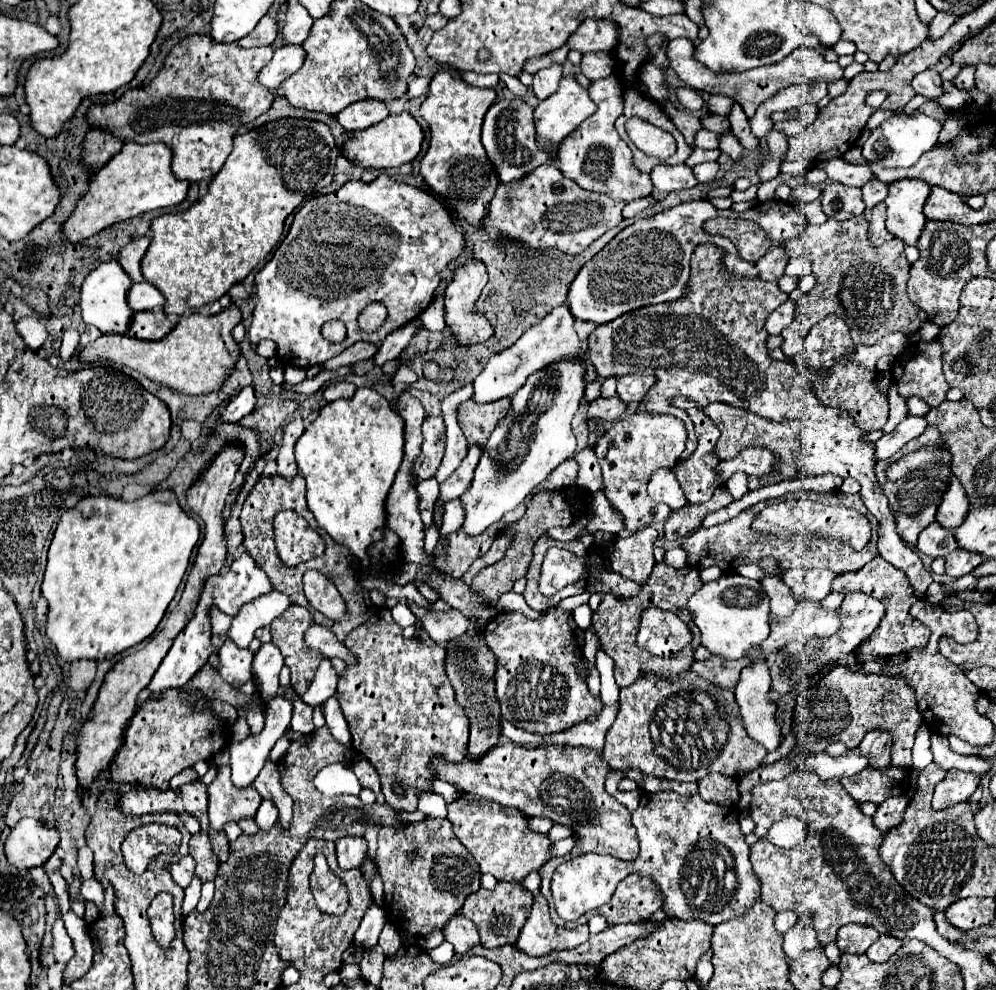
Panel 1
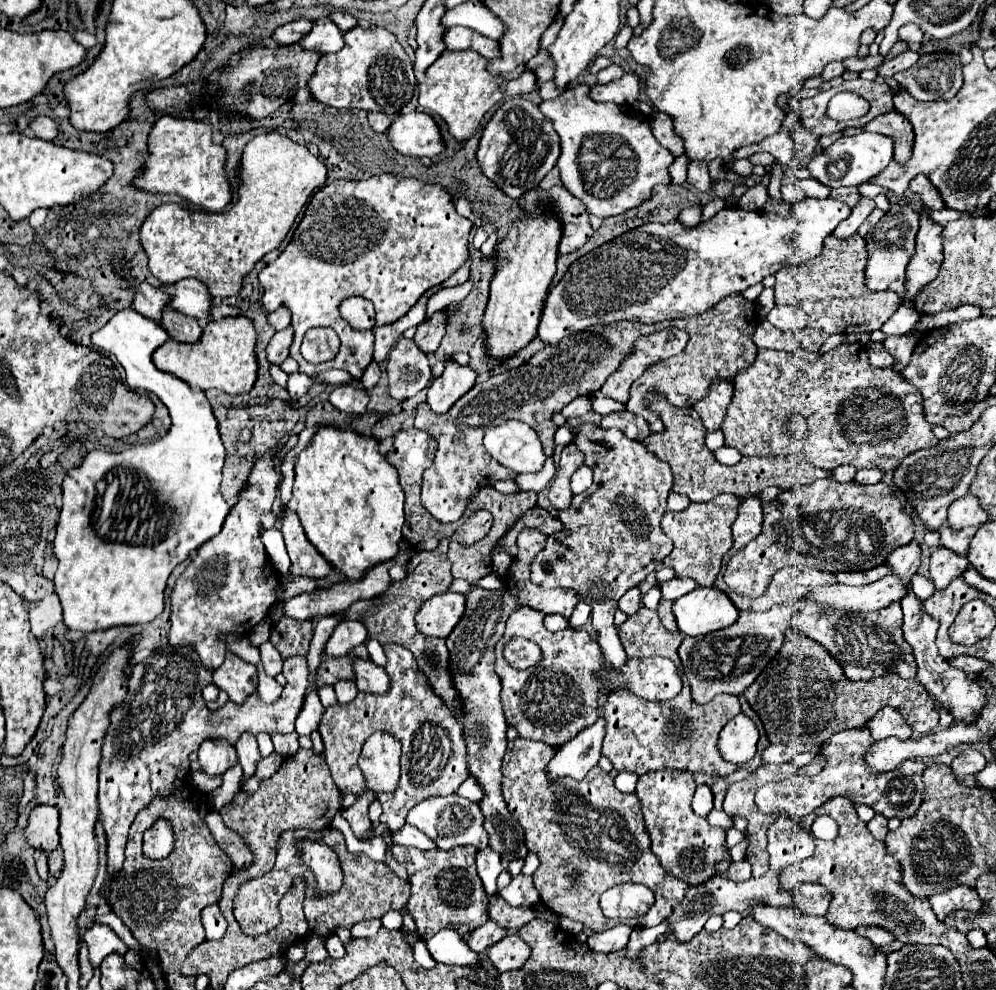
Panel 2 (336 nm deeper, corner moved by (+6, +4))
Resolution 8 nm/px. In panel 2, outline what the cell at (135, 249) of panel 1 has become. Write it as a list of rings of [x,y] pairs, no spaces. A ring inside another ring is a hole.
[[[142,282],[134,292],[132,308],[154,322],[160,322],[162,308],[166,306],[166,300],[168,300],[168,294],[164,294],[160,288],[154,288],[148,282]]]

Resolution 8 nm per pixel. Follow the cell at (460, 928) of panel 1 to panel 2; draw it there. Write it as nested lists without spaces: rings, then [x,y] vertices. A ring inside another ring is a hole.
[[[488,920],[484,926],[480,926],[480,928],[476,928],[474,932],[470,932],[466,944],[468,944],[474,952],[482,954],[482,952],[486,952],[488,946],[496,944],[496,942],[502,940],[504,936],[506,936],[506,930]]]

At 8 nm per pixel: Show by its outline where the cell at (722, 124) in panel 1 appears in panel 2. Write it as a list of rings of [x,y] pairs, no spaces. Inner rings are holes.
[[[654,112],[652,118],[650,118],[650,126],[652,126],[656,140],[664,148],[670,148],[670,152],[674,152],[674,156],[684,154],[684,138],[676,134],[674,120],[670,116],[666,116],[662,112]]]

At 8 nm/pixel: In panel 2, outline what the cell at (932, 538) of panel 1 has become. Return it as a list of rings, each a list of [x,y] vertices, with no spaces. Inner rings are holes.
[[[942,526],[940,528],[940,544],[952,552],[958,552],[958,554],[966,554],[966,548],[970,546],[970,540],[974,536],[976,528],[964,528],[964,530],[954,530],[950,526]]]

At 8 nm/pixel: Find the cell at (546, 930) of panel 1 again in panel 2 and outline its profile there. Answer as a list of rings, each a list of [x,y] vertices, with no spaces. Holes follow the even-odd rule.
[[[512,932],[512,934],[506,934],[500,942],[492,944],[486,954],[490,962],[494,962],[498,972],[508,972],[508,970],[520,968],[528,960],[530,946],[520,938],[518,932]]]

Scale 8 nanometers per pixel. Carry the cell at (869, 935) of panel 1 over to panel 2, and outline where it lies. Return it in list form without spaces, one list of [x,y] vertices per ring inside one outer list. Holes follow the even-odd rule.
[[[858,926],[854,932],[860,934],[860,936],[864,936],[864,938],[868,938],[868,940],[874,942],[878,948],[888,946],[890,942],[894,942],[894,936],[892,936],[890,932],[886,932],[884,928],[862,928],[862,926]]]

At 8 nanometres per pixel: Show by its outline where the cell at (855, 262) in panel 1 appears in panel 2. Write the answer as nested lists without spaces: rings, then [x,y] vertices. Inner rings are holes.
[[[830,234],[824,240],[820,256],[800,266],[784,266],[776,272],[776,304],[794,304],[808,314],[806,328],[796,334],[796,340],[806,352],[818,352],[832,334],[880,330],[882,324],[898,310],[900,298],[894,292],[872,292],[866,288],[866,260],[868,250],[860,234],[852,234],[844,240]]]

